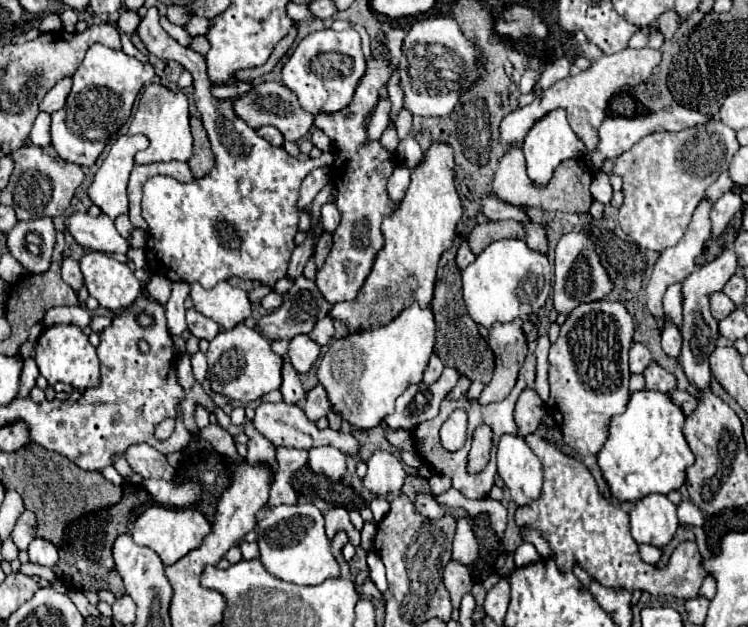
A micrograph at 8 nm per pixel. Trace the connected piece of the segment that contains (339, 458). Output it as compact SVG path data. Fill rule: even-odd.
M333 446L311 448L309 466L315 474L323 474L331 482L341 482L347 476L347 456Z

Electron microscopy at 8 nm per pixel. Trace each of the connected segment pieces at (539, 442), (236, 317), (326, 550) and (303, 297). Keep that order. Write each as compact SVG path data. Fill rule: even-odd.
M527 436L527 446L543 464L543 490L537 500L525 506L517 506L515 524L531 526L547 536L559 570L571 570L579 562L589 576L603 586L641 590L650 594L673 594L677 598L695 598L707 576L703 568L703 556L695 542L681 542L671 554L665 568L645 564L639 556L637 542L629 532L629 518L619 504L603 498L595 478L577 458L563 454L555 444L541 436Z
M227 280L219 282L211 290L201 288L197 282L191 284L191 300L193 306L207 318L215 320L223 330L235 328L245 318L251 316L251 302L247 292L231 286Z
M263 506L257 514L259 526L259 558L263 566L277 578L295 582L299 586L321 584L327 578L339 578L339 564L331 554L331 542L325 536L321 512L309 506Z
M305 276L295 280L283 300L285 302L271 316L259 320L259 332L269 340L291 340L297 334L309 334L331 308L331 304L319 294L315 282Z

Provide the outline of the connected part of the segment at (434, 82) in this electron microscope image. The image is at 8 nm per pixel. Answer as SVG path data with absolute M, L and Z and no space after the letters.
M429 18L415 22L403 40L403 64L399 64L405 90L403 108L413 116L447 116L461 100L461 94L483 78L487 62L483 52L455 24L453 18Z

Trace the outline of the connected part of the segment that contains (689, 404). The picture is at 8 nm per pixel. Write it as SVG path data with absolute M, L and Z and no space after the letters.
M673 390L673 392L671 392L671 398L673 398L675 404L679 404L679 406L683 408L685 416L691 416L691 412L695 410L695 404L699 404L699 402L695 400L695 396L691 396L689 392L681 392L681 390Z

